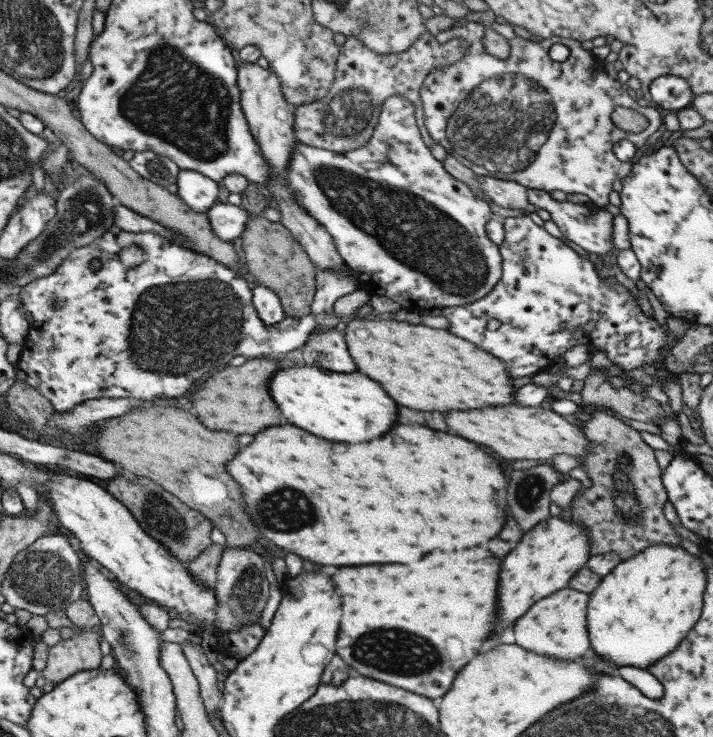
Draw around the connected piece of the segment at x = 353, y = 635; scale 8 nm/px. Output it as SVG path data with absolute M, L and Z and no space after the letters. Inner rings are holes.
M478 546L470 548L470 550L456 550L452 554L432 552L432 554L426 554L422 560L418 560L414 566L384 564L384 566L346 566L346 568L338 568L332 574L332 584L336 586L336 594L342 600L342 620L340 620L340 634L338 634L338 640L336 640L336 654L350 666L353 674L373 678L438 701L450 689L450 685L453 685L452 678L454 678L456 664L458 664L458 668L468 664L478 654L480 646L490 636L494 606L496 606L496 592L498 592L498 572L500 572L500 560L492 558L488 550L478 548Z

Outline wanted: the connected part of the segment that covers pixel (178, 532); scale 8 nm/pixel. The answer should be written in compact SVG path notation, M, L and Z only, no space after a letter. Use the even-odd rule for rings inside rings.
M116 478L116 480L107 481L105 487L114 498L127 506L139 522L142 530L151 538L160 542L160 545L170 550L170 554L176 556L180 562L186 564L187 561L196 558L200 552L213 544L210 538L211 531L214 528L212 522L202 513L182 504L181 500L174 498L172 494L168 494L156 482L150 482L146 478L134 478L134 482L126 480L126 478Z

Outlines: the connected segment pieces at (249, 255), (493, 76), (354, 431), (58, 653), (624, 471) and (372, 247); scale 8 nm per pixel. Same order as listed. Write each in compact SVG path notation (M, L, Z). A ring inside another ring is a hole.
M250 214L241 237L242 250L246 253L243 273L250 279L256 277L257 284L270 288L279 296L286 317L302 318L311 314L317 269L290 230L280 221L271 222L262 215Z
M474 21L467 23L468 28L463 24L460 27L441 31L435 36L440 44L462 38L468 42L468 48L459 62L453 62L444 68L432 68L424 79L420 98L424 107L425 127L429 135L440 143L447 153L471 168L476 175L488 173L490 177L518 182L527 189L532 188L548 193L561 190L566 195L582 194L590 198L591 204L595 207L608 206L610 204L608 196L613 191L614 180L622 180L626 177L633 165L633 160L620 161L614 155L614 144L626 138L641 153L648 137L662 126L660 112L653 107L638 105L637 98L631 92L623 90L622 83L606 73L602 61L596 59L592 52L584 50L581 42L577 40L566 42L571 54L565 62L554 62L549 56L552 46L550 38L543 39L541 42L524 39L518 36L514 25L494 21L493 29L506 38L511 49L510 57L500 60L485 52L482 45L484 25ZM620 104L632 110L636 110L638 106L638 112L648 118L648 128L644 130L644 134L628 134L614 126L612 110Z
M288 363L288 368L276 370L268 388L286 422L326 440L352 444L368 442L388 432L396 420L396 404L392 398L380 388L380 384L358 372L340 374L308 363L303 366Z
M84 597L70 603L64 611L66 616L72 621L72 624L80 626L81 631L67 640L61 640L54 646L49 647L47 663L40 672L40 676L56 683L56 685L83 670L100 668L103 657L101 650L103 637L100 633L102 622L100 622L100 618L98 618L94 608L92 608L87 599Z
M592 409L590 412L592 418L584 424L583 434L592 447L590 454L581 461L592 486L580 487L571 506L571 520L578 522L587 533L590 557L616 553L624 561L648 546L680 546L673 524L662 511L669 498L654 449L644 442L638 431L627 426L618 416L592 412Z
M392 95L386 98L379 111L379 115L376 117L370 140L368 140L366 145L362 145L362 147L356 150L337 153L306 146L306 144L298 142L294 146L294 150L292 150L288 172L284 174L286 185L288 185L288 190L293 194L293 198L297 201L298 206L306 209L306 213L310 213L332 235L332 240L334 245L336 245L338 253L340 253L343 261L349 266L356 280L360 282L359 288L370 295L386 296L386 298L391 298L394 302L400 302L408 310L416 310L416 308L440 310L449 306L464 306L488 295L494 289L500 277L502 277L504 266L499 245L490 239L485 229L486 224L488 224L488 221L490 221L494 214L487 202L473 194L472 189L464 182L452 177L444 169L444 164L434 158L428 145L421 137L414 110L412 102L408 101L406 97L402 97L402 95Z

